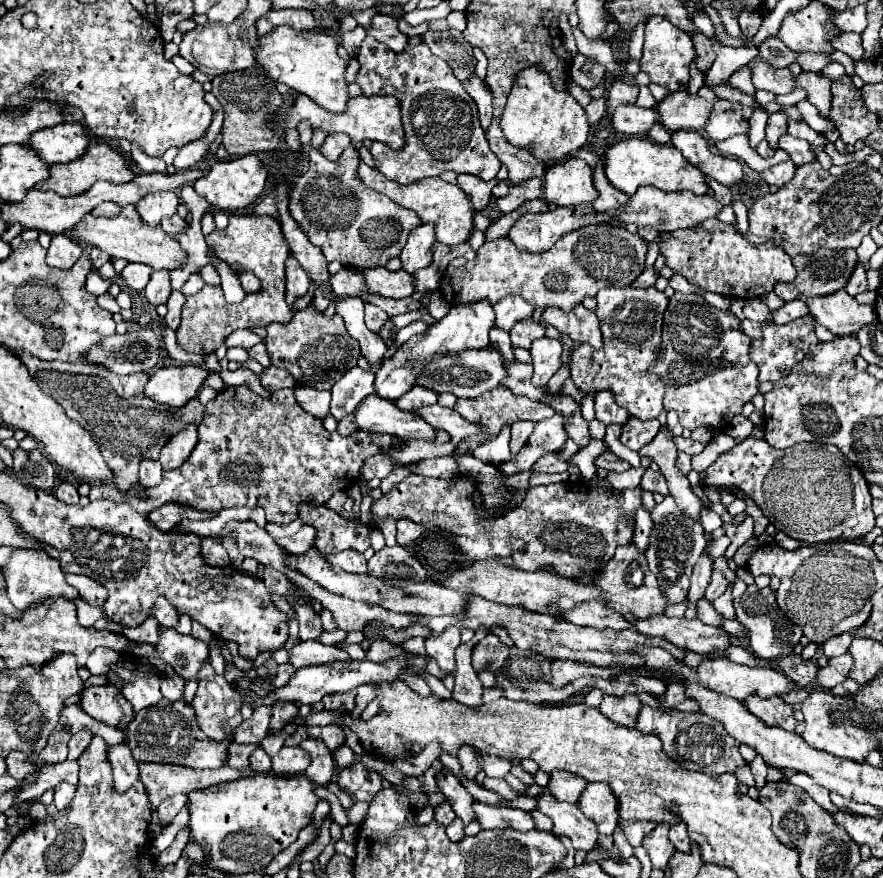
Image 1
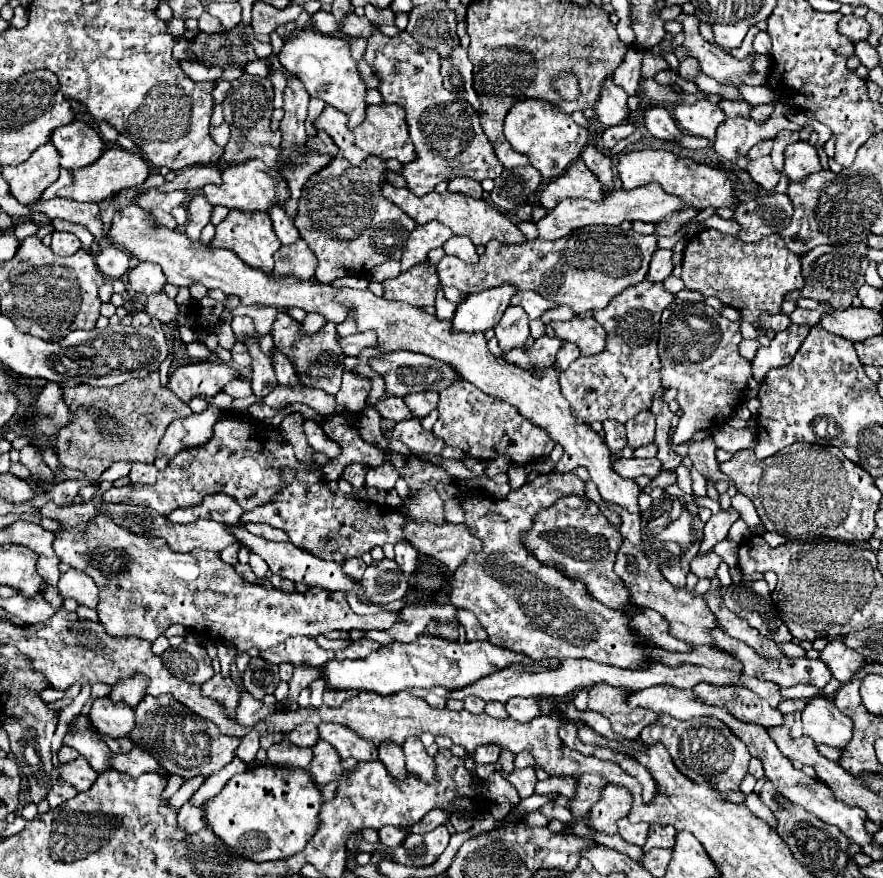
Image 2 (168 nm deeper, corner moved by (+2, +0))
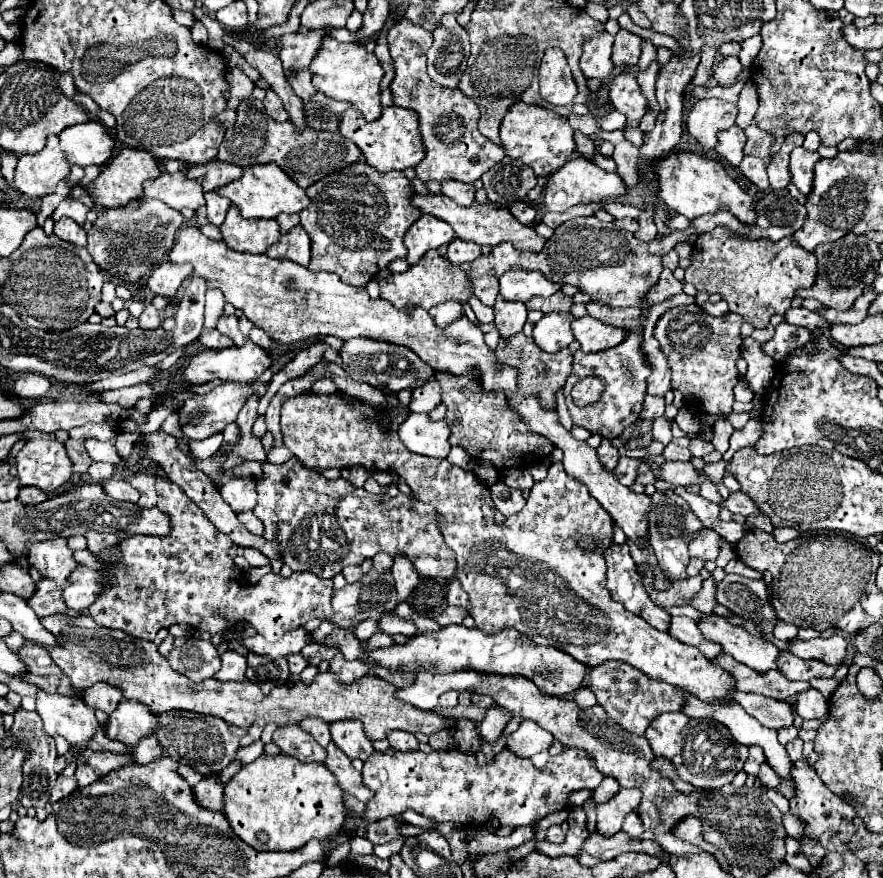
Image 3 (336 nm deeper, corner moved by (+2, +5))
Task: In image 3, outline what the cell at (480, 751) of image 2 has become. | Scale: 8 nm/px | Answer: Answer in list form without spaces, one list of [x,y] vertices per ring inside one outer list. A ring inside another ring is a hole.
[[[487,710],[487,716],[485,720],[479,724],[479,734],[485,742],[493,744],[499,740],[505,724],[509,722],[511,714],[509,712],[503,712],[503,710]]]

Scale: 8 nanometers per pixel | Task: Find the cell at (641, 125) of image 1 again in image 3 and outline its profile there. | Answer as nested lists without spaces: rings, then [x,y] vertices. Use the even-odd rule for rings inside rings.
[[[601,34],[599,38],[587,40],[587,46],[583,46],[583,58],[579,60],[579,66],[587,78],[607,78],[615,64],[611,60],[611,46],[613,46],[613,36],[611,34]]]

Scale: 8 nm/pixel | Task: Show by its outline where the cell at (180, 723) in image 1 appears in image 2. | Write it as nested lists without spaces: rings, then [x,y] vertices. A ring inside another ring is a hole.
[[[147,695],[137,705],[135,717],[137,717],[137,725],[129,735],[133,743],[139,749],[151,753],[167,773],[179,775],[183,779],[191,779],[195,775],[209,777],[217,773],[235,757],[235,749],[241,743],[239,737],[223,735],[219,727],[215,727],[215,723],[195,715],[191,709],[183,707],[169,695],[161,695],[161,697]]]

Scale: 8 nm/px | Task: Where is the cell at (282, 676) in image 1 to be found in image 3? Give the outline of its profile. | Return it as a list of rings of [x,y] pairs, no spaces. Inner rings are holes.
[[[289,654],[287,660],[289,660],[289,672],[291,674],[301,674],[301,670],[307,666],[307,660],[301,654]]]

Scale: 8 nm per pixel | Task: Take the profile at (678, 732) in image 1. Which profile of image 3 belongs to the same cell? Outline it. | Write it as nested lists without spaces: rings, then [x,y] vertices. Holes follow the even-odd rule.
[[[667,712],[655,718],[645,730],[645,738],[655,752],[655,756],[669,758],[679,776],[685,782],[701,788],[721,788],[733,780],[733,776],[743,770],[747,760],[747,746],[739,746],[729,734],[729,730],[715,720],[695,720],[681,712]]]

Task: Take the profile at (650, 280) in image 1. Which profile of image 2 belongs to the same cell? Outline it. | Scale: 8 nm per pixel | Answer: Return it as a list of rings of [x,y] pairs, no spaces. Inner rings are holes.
[[[659,249],[651,259],[647,279],[653,281],[653,283],[663,281],[663,279],[667,279],[671,275],[671,271],[673,271],[673,253],[667,251],[667,249]]]

